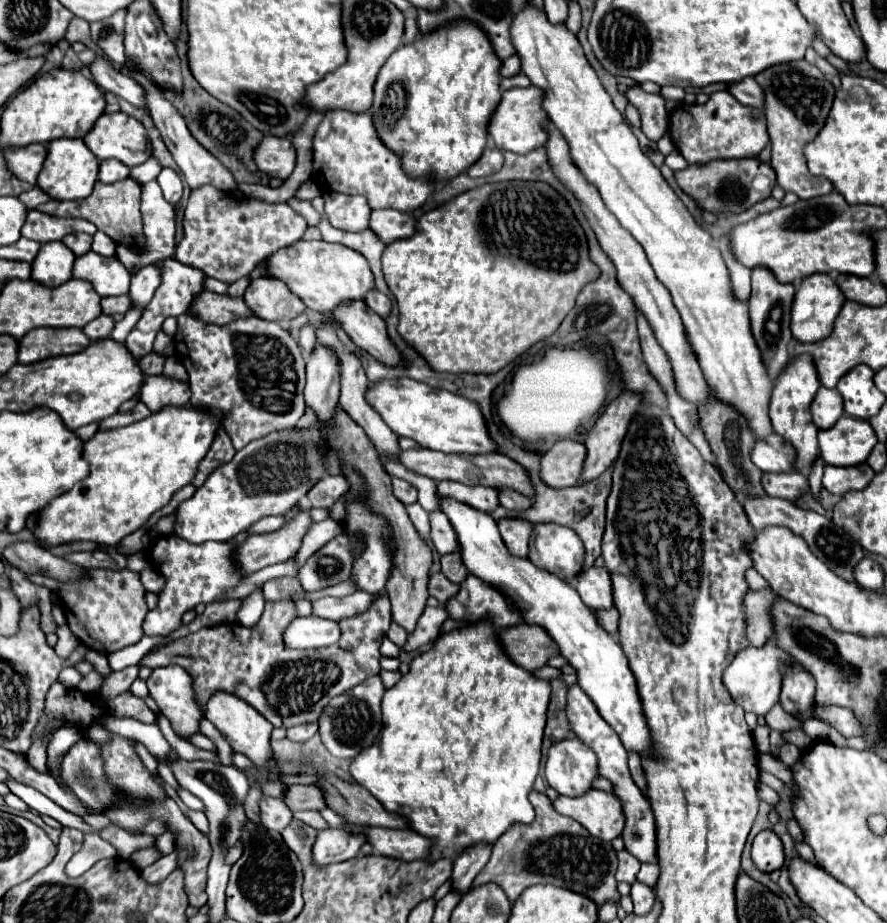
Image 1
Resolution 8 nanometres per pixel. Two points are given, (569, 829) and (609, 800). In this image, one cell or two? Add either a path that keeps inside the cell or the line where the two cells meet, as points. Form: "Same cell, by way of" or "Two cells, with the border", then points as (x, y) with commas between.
Two cells, with the border (552, 802), (552, 805), (559, 814), (574, 818), (597, 838), (611, 842)

